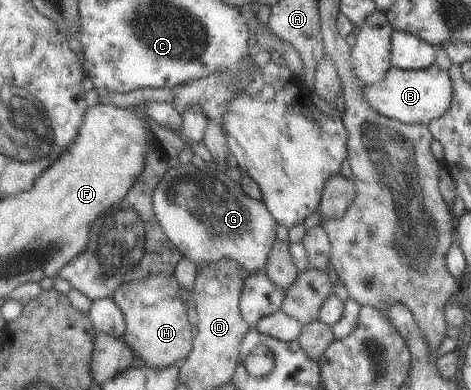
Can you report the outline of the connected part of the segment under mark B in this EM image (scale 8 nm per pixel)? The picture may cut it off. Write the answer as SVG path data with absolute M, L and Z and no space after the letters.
M436 64L418 70L404 70L393 65L384 81L365 85L362 95L386 117L409 124L431 124L450 110L450 104L454 102L454 87L449 71L440 69Z

